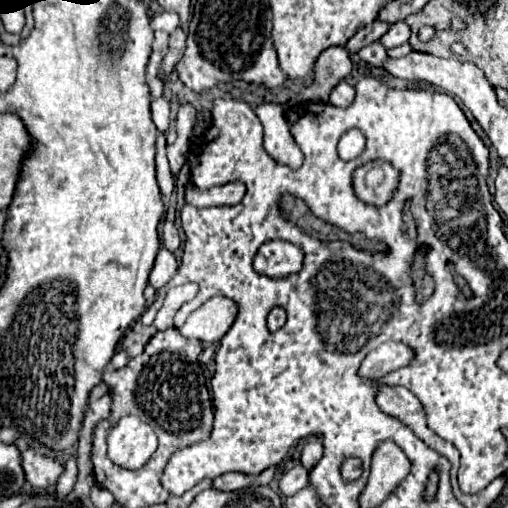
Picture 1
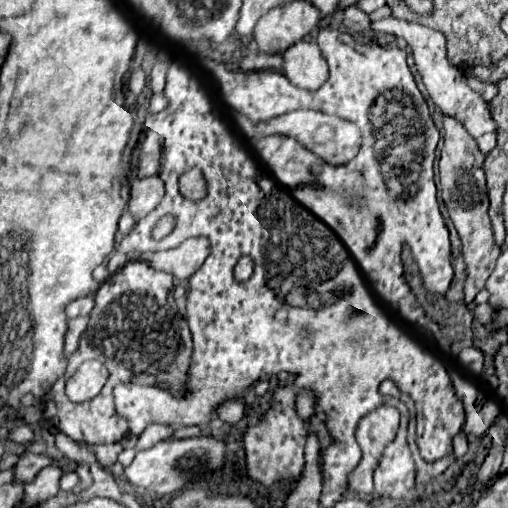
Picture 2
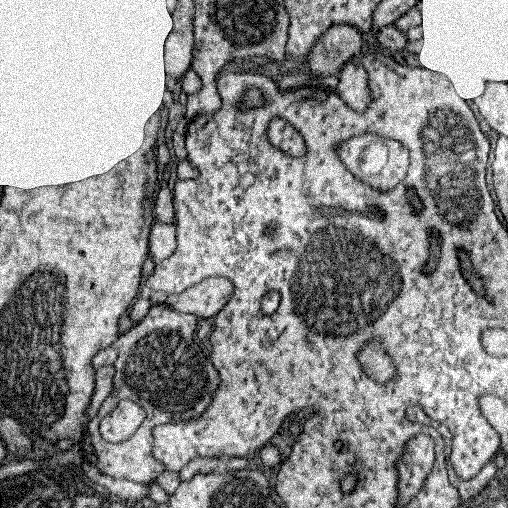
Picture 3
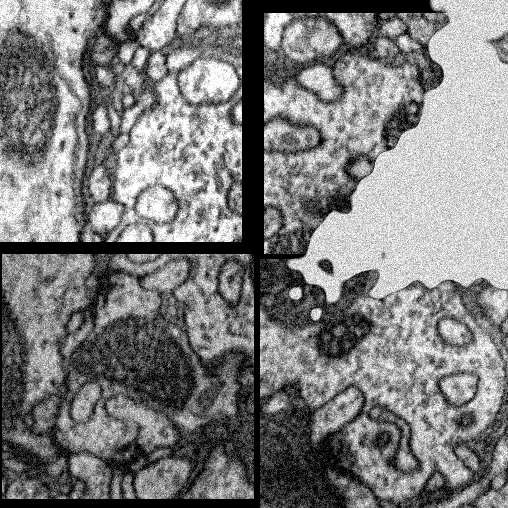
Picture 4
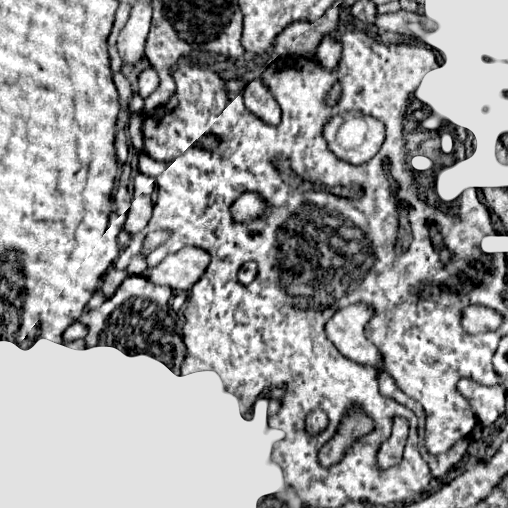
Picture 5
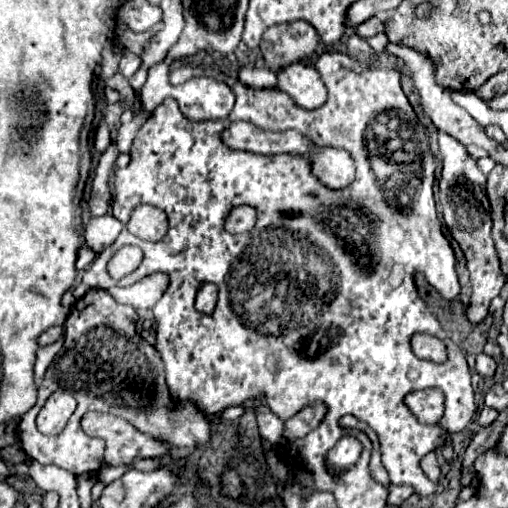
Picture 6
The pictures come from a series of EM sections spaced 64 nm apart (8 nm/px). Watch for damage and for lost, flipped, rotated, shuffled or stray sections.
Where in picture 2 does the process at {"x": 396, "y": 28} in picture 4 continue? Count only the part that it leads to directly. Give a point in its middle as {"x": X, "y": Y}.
{"x": 375, "y": 1}

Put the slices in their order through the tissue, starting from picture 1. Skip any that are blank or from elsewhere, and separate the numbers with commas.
1, 5, 3, 2, 6, 4

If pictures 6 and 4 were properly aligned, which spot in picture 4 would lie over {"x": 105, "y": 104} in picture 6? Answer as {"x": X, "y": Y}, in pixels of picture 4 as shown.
{"x": 108, "y": 86}

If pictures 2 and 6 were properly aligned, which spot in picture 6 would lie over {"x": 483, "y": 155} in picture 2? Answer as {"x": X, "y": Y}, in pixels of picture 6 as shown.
{"x": 482, "y": 177}

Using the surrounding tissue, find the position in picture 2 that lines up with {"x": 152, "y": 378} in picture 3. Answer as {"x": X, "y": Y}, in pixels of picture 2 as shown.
{"x": 121, "y": 336}

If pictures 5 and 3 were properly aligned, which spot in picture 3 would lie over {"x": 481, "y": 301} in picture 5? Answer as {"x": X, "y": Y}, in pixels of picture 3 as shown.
{"x": 506, "y": 323}

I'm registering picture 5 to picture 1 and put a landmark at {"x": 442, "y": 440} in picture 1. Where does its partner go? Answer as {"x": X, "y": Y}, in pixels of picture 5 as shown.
{"x": 409, "y": 398}

